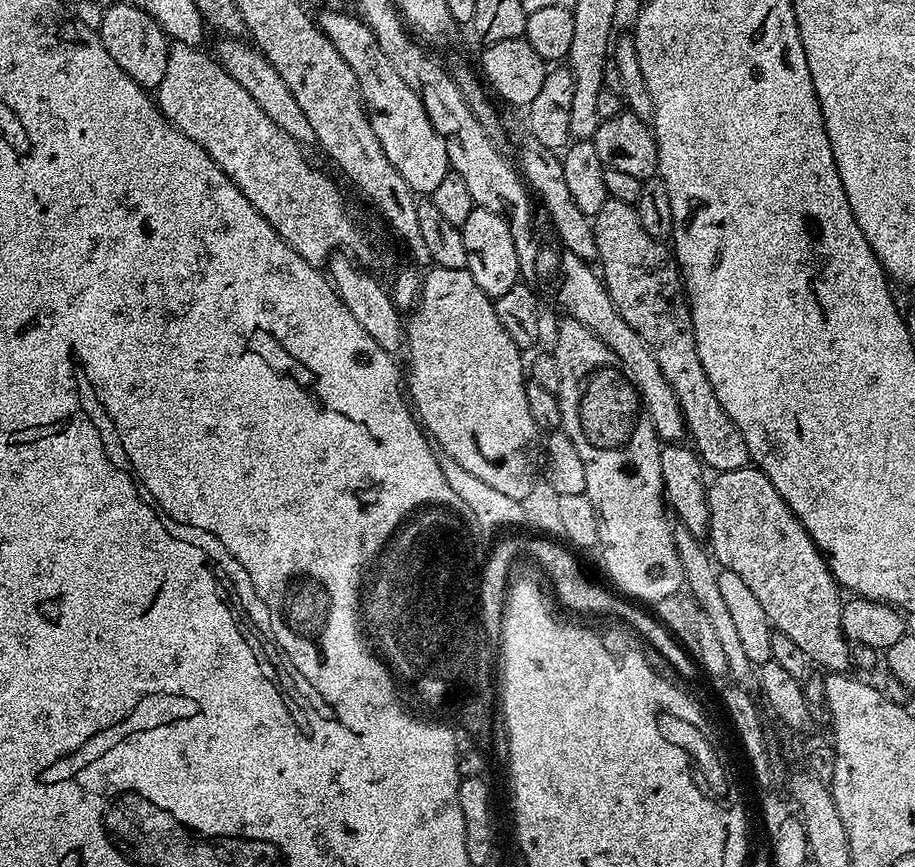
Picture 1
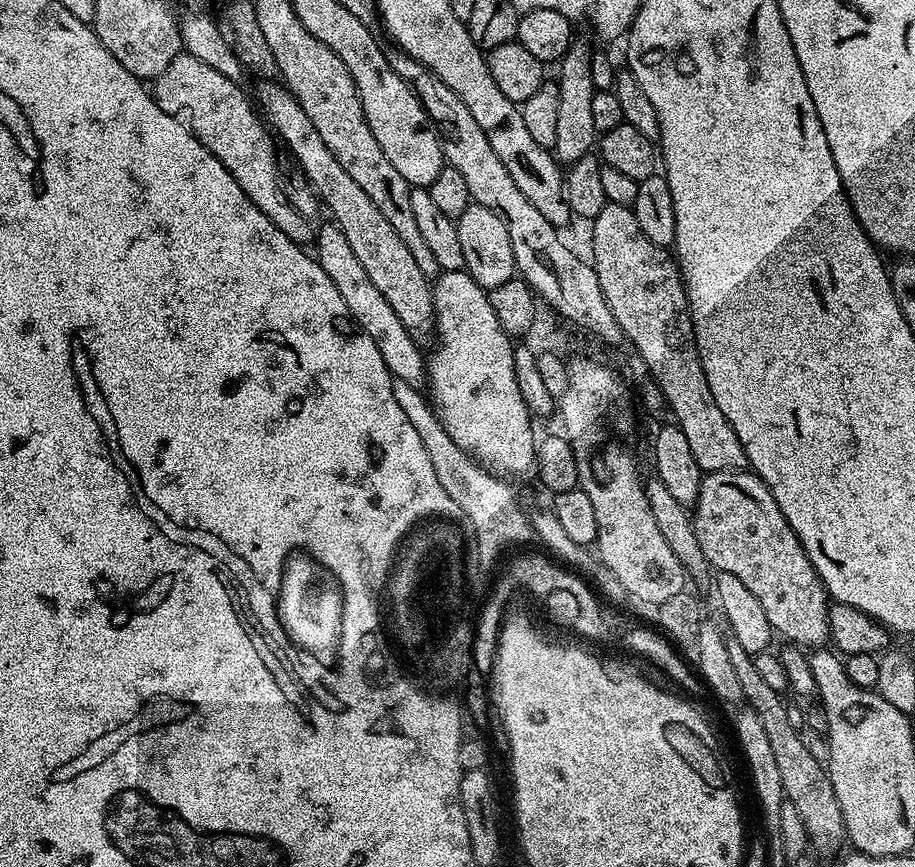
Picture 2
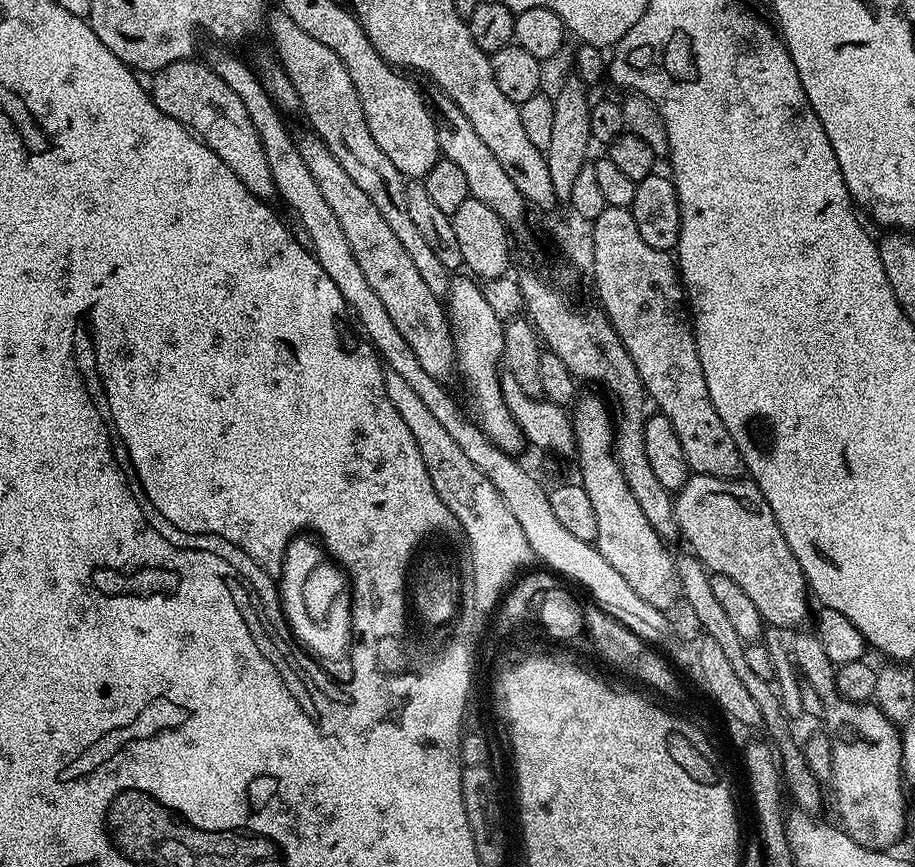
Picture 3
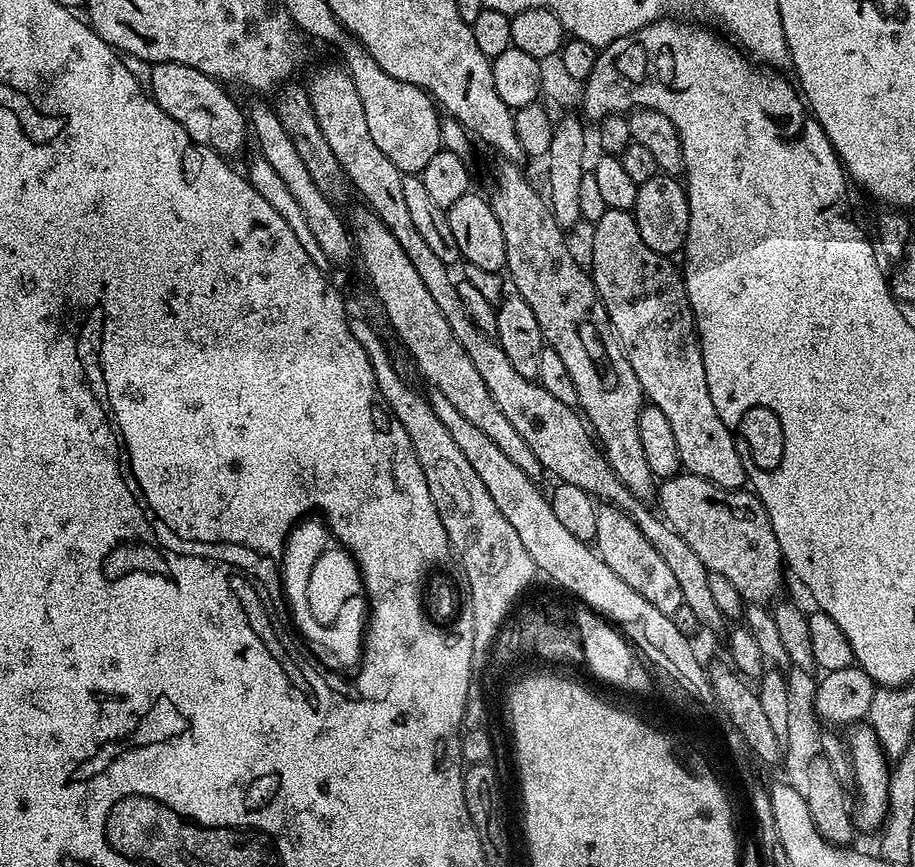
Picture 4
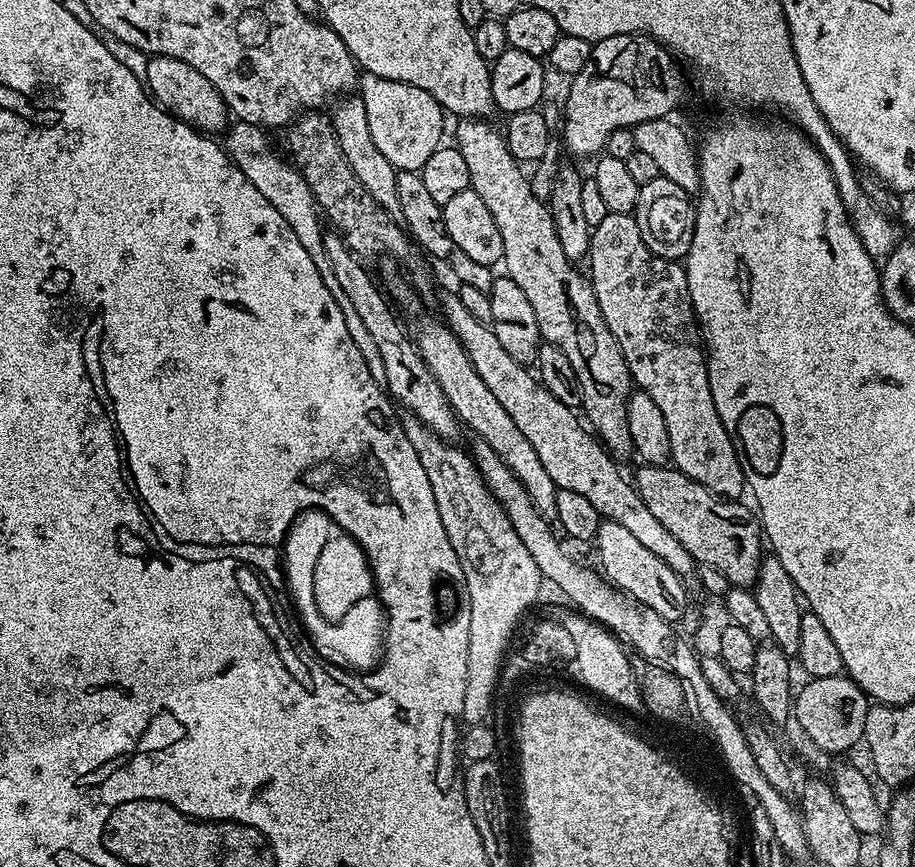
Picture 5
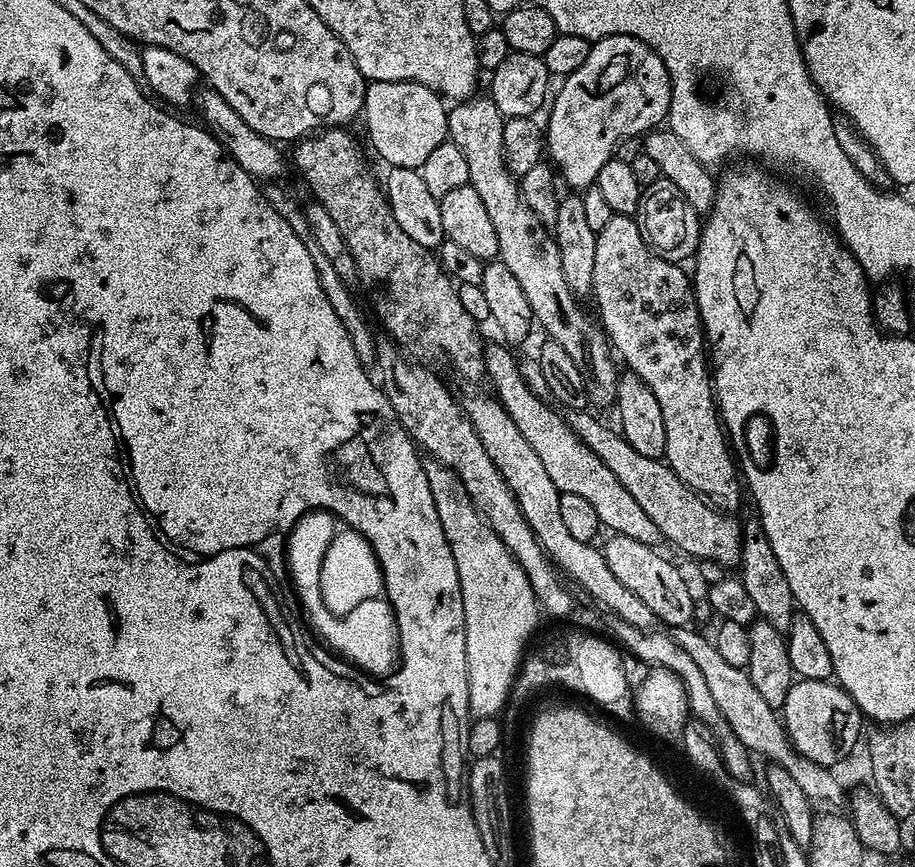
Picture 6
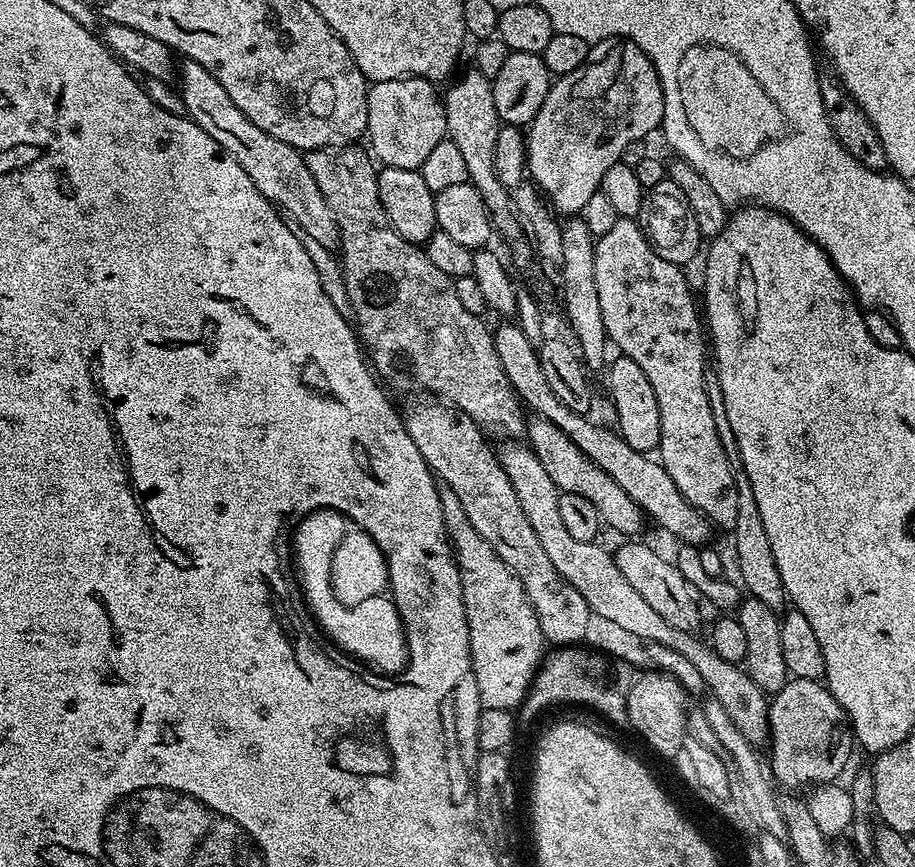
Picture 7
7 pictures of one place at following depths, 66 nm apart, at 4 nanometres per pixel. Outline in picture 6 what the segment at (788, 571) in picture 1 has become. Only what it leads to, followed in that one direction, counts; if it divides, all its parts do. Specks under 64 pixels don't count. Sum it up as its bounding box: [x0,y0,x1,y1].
[563,408,742,566]

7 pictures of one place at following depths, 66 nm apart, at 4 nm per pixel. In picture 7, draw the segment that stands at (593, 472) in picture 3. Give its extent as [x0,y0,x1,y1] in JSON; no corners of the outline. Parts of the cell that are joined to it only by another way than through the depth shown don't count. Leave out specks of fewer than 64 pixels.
[614,542,702,633]

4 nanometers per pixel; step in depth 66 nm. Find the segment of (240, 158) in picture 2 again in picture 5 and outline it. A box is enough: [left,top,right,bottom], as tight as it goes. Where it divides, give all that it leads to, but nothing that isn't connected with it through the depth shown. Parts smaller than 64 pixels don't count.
[144,56,230,134]

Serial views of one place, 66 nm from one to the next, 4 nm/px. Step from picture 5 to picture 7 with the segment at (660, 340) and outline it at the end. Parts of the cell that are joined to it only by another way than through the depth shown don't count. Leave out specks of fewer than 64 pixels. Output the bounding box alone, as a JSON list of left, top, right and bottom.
[594,218,738,530]

